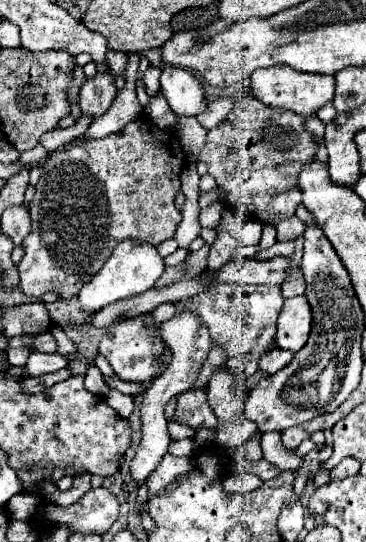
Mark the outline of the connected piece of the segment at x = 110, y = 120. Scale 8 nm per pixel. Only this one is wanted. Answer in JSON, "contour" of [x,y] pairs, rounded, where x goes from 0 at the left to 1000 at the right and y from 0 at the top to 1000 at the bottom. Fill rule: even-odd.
{"contour":[[[350,101],[350,131],[344,131],[344,157],[322,168],[317,186],[306,190],[306,201],[284,208],[284,216],[268,216],[246,227],[240,242],[224,249],[224,256],[279,256],[301,245],[333,242],[355,223],[366,223],[388,197],[372,183],[372,131],[377,131],[377,105]]]}

